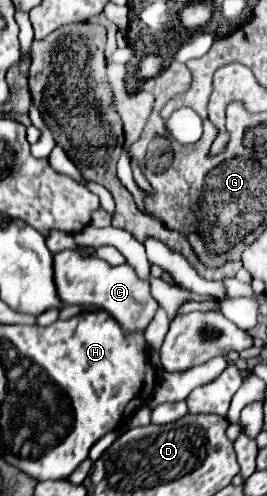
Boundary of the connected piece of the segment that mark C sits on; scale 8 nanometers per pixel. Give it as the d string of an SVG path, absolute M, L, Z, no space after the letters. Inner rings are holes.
M62 250L54 254L54 280L64 304L96 304L128 330L146 328L160 308L150 294L150 282L140 278L130 264L110 266L96 256L84 258L78 250Z

